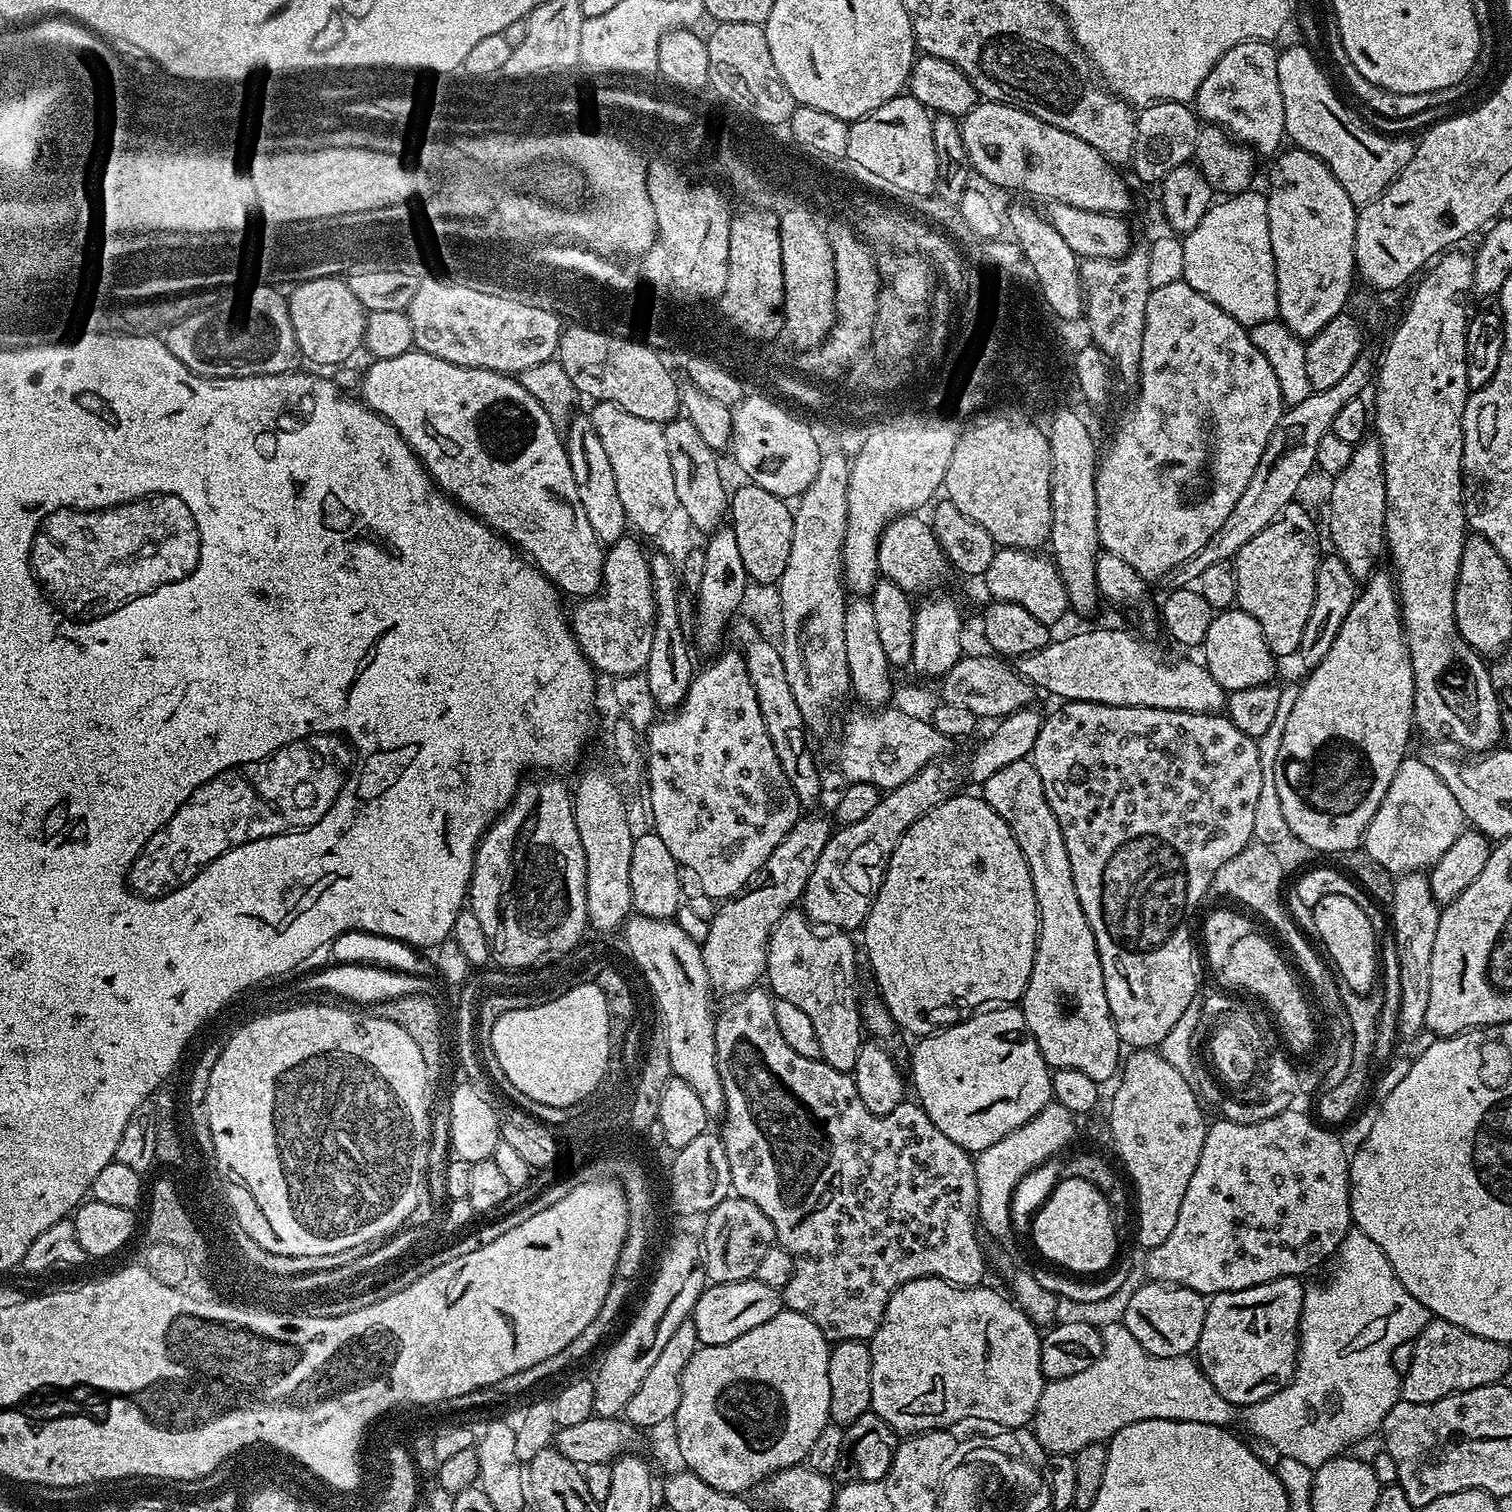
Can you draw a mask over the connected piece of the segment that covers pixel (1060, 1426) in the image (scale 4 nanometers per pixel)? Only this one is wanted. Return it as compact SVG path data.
M1122 1322L1103 1325L1100 1337L1104 1349L1094 1366L1086 1366L1082 1374L1045 1383L1034 1417L1034 1435L1045 1453L1074 1454L1082 1446L1111 1440L1122 1426L1143 1420L1231 1425L1234 1406L1214 1390L1195 1359L1158 1358L1142 1350L1138 1338Z

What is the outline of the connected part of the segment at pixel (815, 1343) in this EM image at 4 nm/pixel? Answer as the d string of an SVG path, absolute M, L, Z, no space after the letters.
M782 1310L774 1318L770 1318L770 1322L762 1322L762 1326L757 1326L747 1334L742 1334L742 1338L734 1338L734 1342L726 1342L722 1346L705 1344L697 1347L680 1379L680 1401L674 1417L683 1467L689 1472L698 1474L698 1478L702 1478L702 1482L714 1486L714 1490L744 1494L747 1493L747 1488L752 1488L755 1484L756 1487L763 1485L768 1477L782 1471L783 1468L803 1465L810 1454L810 1446L814 1446L818 1434L822 1434L824 1427L830 1423L828 1419L830 1410L829 1351L830 1341L824 1337L822 1330L818 1330L818 1326L814 1326L814 1322L810 1322L810 1318L787 1310Z

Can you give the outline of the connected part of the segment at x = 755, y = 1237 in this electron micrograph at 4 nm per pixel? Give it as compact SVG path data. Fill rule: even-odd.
M729 1194L707 1213L705 1220L708 1220L702 1235L702 1267L705 1277L713 1284L753 1279L766 1250L777 1243L776 1231L770 1218L766 1218L766 1214L762 1214L754 1202Z

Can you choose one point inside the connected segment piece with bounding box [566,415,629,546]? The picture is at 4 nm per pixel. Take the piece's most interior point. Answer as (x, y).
(597, 488)

